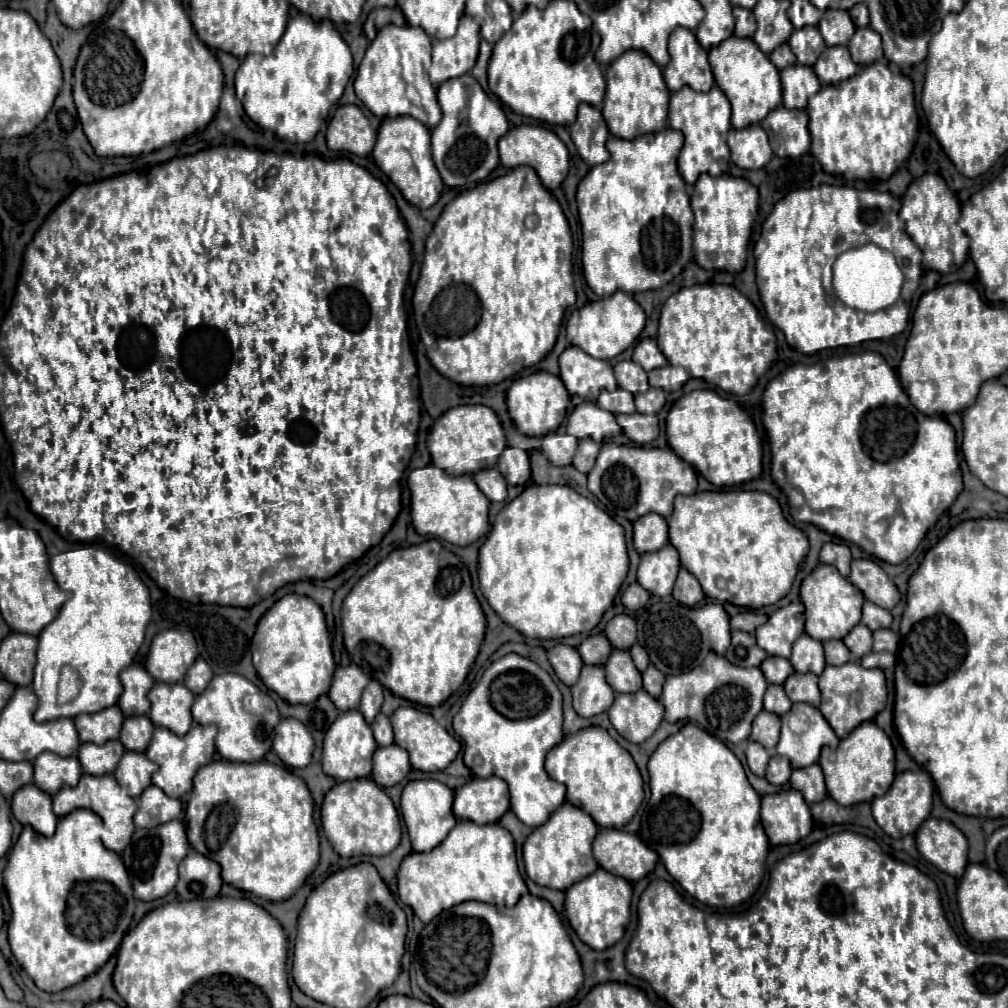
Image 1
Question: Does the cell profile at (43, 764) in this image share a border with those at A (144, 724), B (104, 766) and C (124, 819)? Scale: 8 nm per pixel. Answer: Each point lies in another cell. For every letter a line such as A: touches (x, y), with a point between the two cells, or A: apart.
A: apart
B: touches (79, 764)
C: touches (69, 786)

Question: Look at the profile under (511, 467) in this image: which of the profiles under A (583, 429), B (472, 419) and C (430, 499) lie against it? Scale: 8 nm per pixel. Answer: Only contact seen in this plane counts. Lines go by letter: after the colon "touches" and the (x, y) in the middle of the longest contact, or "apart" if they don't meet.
A: apart
B: touches (499, 456)
C: apart

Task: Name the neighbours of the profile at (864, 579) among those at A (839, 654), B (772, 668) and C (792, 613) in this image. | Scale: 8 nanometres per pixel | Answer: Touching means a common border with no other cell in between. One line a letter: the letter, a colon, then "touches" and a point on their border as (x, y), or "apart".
A: apart
B: apart
C: apart

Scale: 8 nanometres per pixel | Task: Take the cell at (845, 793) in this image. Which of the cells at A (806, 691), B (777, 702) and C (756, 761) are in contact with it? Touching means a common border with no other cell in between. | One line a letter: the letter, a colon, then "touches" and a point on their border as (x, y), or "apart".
A: apart
B: apart
C: apart

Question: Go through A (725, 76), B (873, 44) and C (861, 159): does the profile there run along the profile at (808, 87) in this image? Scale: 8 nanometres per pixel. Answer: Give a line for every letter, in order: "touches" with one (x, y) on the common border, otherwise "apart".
A: touches (781, 87)
B: apart
C: touches (812, 95)

